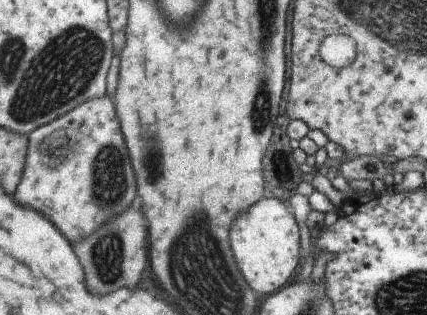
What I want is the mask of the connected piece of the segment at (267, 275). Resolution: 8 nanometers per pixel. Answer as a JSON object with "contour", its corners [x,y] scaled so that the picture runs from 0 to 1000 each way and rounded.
{"contour":[[[614,629],[539,721],[539,790],[562,873],[611,946],[656,917],[698,835],[700,727],[670,641],[651,629]]]}

